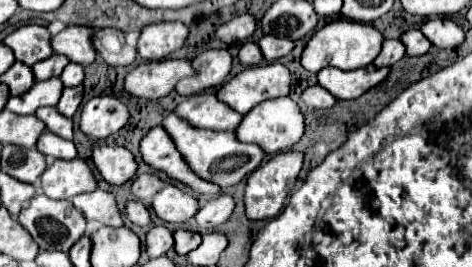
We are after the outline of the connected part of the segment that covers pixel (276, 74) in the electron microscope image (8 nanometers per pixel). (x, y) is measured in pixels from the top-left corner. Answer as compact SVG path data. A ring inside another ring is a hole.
M271 62L241 70L217 90L217 96L237 112L247 114L263 100L287 96L289 84L289 70L279 62Z

